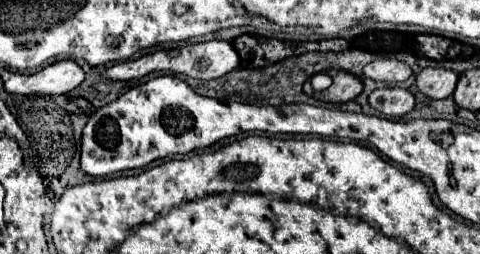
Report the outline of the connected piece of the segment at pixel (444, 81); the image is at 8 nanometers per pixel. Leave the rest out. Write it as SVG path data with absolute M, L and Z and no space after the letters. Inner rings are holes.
M424 68L416 76L418 90L430 98L442 100L452 96L456 84L458 84L458 74L446 68Z

